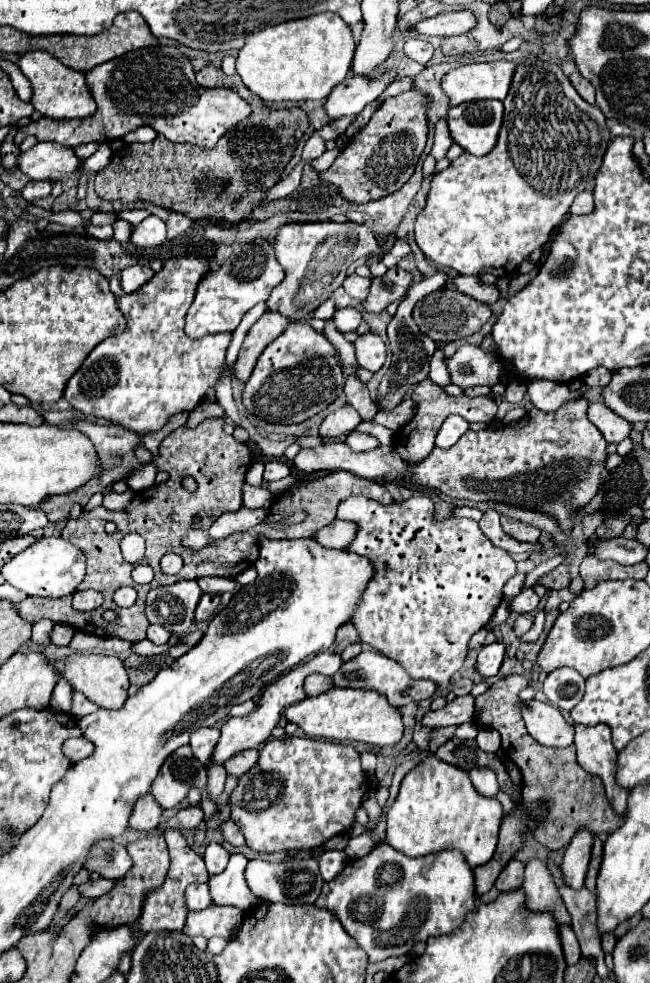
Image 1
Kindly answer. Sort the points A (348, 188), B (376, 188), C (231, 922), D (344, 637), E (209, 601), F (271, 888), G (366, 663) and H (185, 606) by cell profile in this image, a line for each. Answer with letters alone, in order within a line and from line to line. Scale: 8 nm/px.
A B
C
D
E
F
G
H

